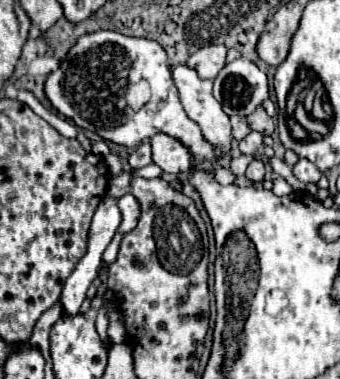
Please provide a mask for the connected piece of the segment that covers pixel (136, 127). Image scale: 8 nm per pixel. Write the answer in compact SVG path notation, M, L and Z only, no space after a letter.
M118 31L86 33L72 45L72 49L62 59L60 67L48 75L44 83L44 93L46 99L60 115L72 119L82 129L98 133L106 141L126 145L126 147L136 147L146 137L154 137L156 133L166 133L180 139L186 147L190 147L198 165L218 157L214 155L216 153L214 147L202 137L198 125L192 119L188 119L188 115L184 113L182 103L178 99L178 89L172 81L168 55L162 49L162 45L158 45L152 39L128 37Z

